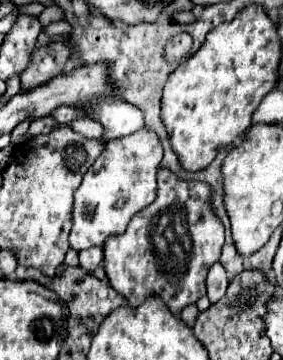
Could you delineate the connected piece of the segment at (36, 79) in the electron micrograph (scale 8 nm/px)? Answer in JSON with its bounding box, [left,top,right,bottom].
[21,43,69,91]

